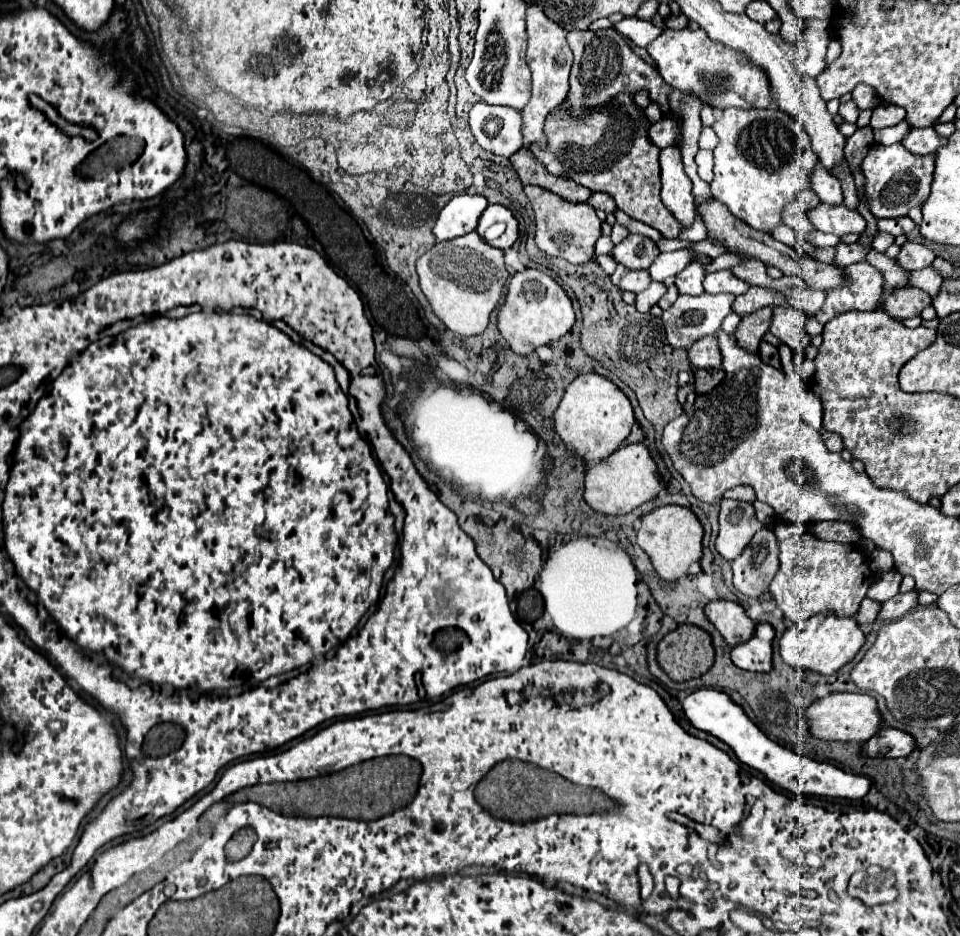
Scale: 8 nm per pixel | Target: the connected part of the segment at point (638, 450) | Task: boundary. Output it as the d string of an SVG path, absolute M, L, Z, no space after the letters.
M643 443L625 445L617 449L613 455L603 459L597 465L591 465L585 473L585 501L591 509L605 515L625 515L631 513L635 507L643 505L657 497L657 493L665 489L665 485L657 477L657 465L651 459L651 453Z

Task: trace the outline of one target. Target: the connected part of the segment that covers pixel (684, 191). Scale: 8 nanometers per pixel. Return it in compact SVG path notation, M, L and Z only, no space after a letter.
M671 145L661 149L659 165L661 165L661 199L665 207L671 209L671 213L683 223L683 227L689 227L695 219L695 205L691 195L691 181L683 171L679 147Z

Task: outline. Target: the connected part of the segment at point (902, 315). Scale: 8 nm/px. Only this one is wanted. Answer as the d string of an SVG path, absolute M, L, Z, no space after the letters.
M901 287L885 297L881 309L893 319L903 321L907 317L919 315L927 305L931 305L931 297L925 291L917 287Z

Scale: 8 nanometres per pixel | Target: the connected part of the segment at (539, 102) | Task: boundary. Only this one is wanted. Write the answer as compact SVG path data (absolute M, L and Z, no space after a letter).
M529 5L527 7L527 37L529 37L529 45L527 45L527 53L525 59L529 63L529 69L533 73L533 93L531 93L531 101L525 107L523 113L523 147L529 149L529 145L539 145L545 147L545 133L543 133L543 121L547 117L549 111L553 111L557 107L557 103L561 103L569 91L569 71L573 65L573 53L567 45L565 39L567 31L561 29L557 23L549 21L543 13L543 9L539 5Z

